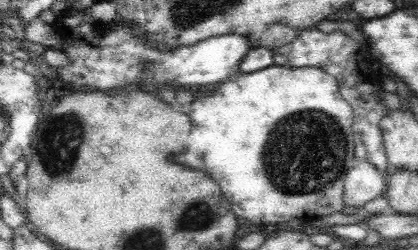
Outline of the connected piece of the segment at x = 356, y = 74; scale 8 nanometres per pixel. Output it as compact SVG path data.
M305 29L301 35L292 40L288 45L277 49L277 52L287 60L287 67L302 68L314 67L319 68L337 80L338 91L345 101L351 104L354 119L351 129L354 134L359 135L362 139L361 144L365 146L367 161L371 162L379 171L389 167L387 156L385 155L385 146L383 146L382 131L380 124L389 115L390 108L380 101L381 81L384 74L381 72L379 65L375 67L371 63L371 55L365 47L355 43L350 36L343 32L334 32L325 34L319 29Z

